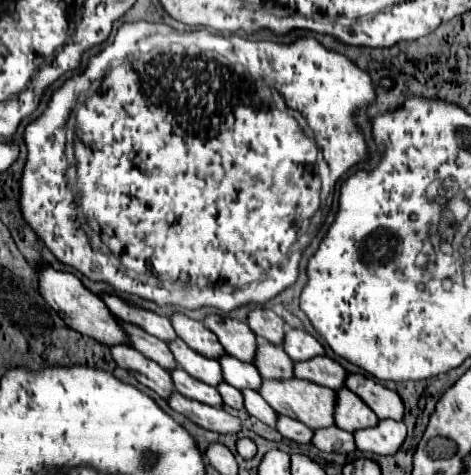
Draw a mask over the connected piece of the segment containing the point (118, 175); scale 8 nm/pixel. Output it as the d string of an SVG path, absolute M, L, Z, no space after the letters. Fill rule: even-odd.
M124 23L113 43L92 57L82 75L68 79L58 91L54 91L42 117L26 127L24 141L28 147L28 161L20 181L20 207L24 219L62 263L80 269L94 281L110 281L120 293L152 299L158 305L174 303L186 309L210 305L220 311L232 311L250 301L268 301L284 287L292 285L292 281L284 285L278 285L278 281L272 283L270 265L286 261L286 253L296 241L296 233L300 229L306 231L312 217L306 235L309 235L309 244L324 221L314 216L320 207L316 145L308 135L304 135L304 129L296 119L292 119L290 111L280 111L270 107L268 101L262 101L248 71L244 71L228 51L228 43L214 37L214 33L205 28L191 32L170 28L172 35L150 37L144 43L146 49L142 45L142 51L128 57L128 49L138 49L140 35L144 41L150 33L166 33L162 25L165 24ZM192 41L204 45L202 55L200 51L192 51ZM96 79L104 79L102 93L92 93L88 103L78 105L80 97L88 95ZM74 109L80 131L84 131L88 123L96 123L96 127L84 135L84 139L92 139L92 135L96 135L96 159L92 159L92 151L88 151L88 147L84 147L84 159L82 153L76 153L80 175L78 185L82 191L80 207L90 227L100 231L102 241L110 251L100 251L88 241L86 233L80 229L80 219L76 217L76 193L66 185L66 123ZM126 269L136 273L154 273L164 287L146 285L144 279L130 277Z

